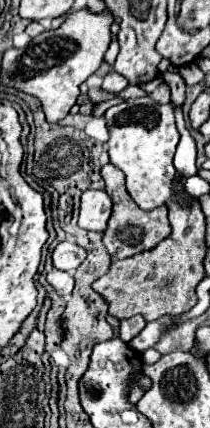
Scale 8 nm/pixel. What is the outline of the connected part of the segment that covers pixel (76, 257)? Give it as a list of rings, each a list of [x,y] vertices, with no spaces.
[[[63,241],[53,251],[53,265],[55,265],[55,269],[73,273],[85,261],[85,255],[87,255],[87,251],[83,247]]]

